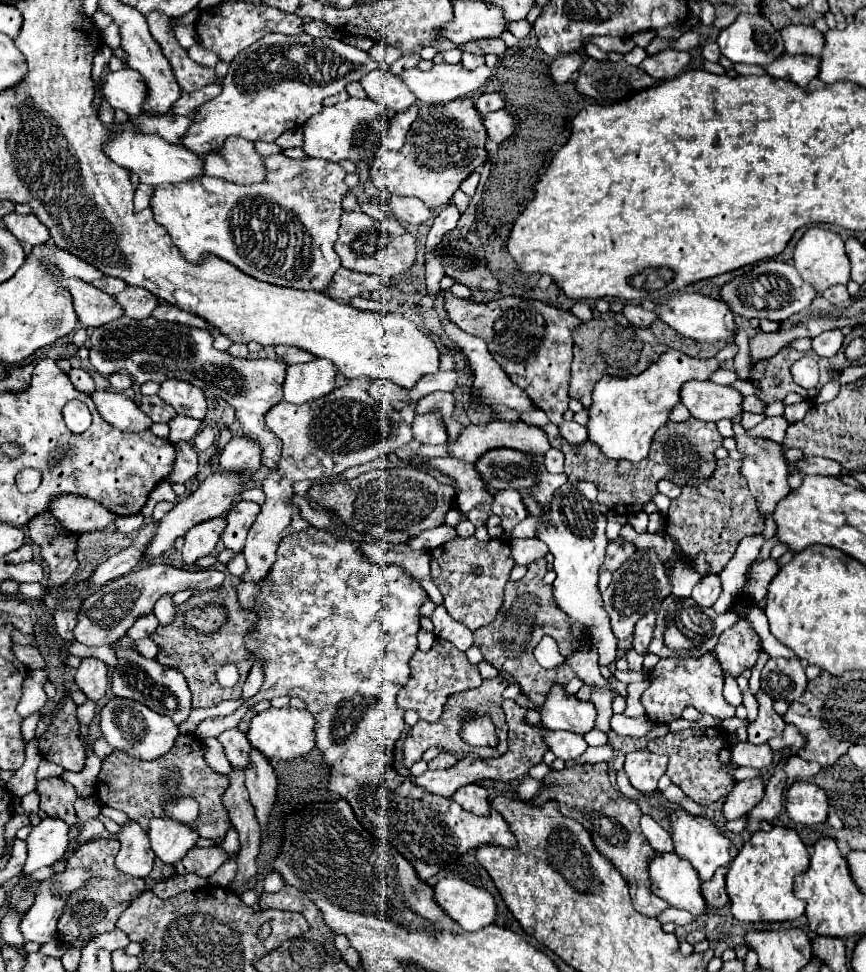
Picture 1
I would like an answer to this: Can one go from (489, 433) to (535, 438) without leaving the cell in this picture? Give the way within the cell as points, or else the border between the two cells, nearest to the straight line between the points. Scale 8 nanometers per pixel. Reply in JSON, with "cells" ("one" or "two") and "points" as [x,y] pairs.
{"cells":"one","points":[[512,431]]}

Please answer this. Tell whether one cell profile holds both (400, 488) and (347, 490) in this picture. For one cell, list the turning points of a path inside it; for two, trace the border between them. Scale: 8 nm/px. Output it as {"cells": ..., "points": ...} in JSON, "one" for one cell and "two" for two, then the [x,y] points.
{"cells":"one","points":[[374,497]]}

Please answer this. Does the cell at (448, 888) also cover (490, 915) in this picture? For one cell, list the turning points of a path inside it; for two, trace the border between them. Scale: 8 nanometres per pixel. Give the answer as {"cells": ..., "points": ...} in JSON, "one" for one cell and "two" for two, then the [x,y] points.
{"cells":"one","points":[[489,906]]}

